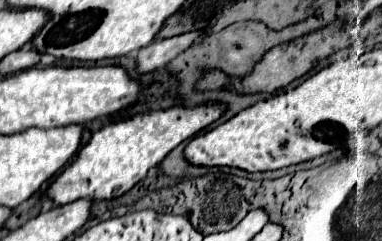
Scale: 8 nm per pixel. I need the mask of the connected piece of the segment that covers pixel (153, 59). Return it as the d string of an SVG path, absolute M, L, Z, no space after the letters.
M179 35L179 37L171 37L171 39L153 41L151 45L147 45L145 49L139 51L137 73L145 75L145 73L153 73L155 69L165 67L167 61L175 59L175 55L179 55L181 51L191 47L197 37L199 35Z

